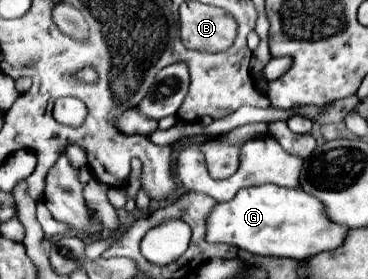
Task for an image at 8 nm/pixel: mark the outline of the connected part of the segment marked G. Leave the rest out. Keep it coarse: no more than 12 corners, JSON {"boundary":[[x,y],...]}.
{"boundary":[[239,189],[207,215],[205,239],[301,261],[339,247],[303,189]]}

